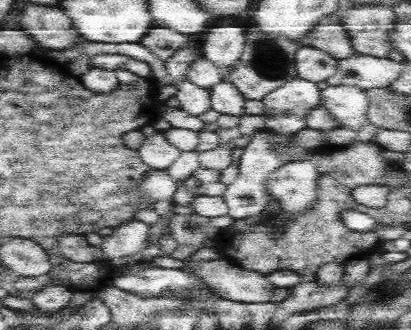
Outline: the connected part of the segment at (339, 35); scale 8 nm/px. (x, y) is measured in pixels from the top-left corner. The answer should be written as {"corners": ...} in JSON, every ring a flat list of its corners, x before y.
{"corners":[[318,24,308,34,300,36,298,42,300,42,300,46,320,48,338,60,344,60,344,58,356,54,342,24]]}

